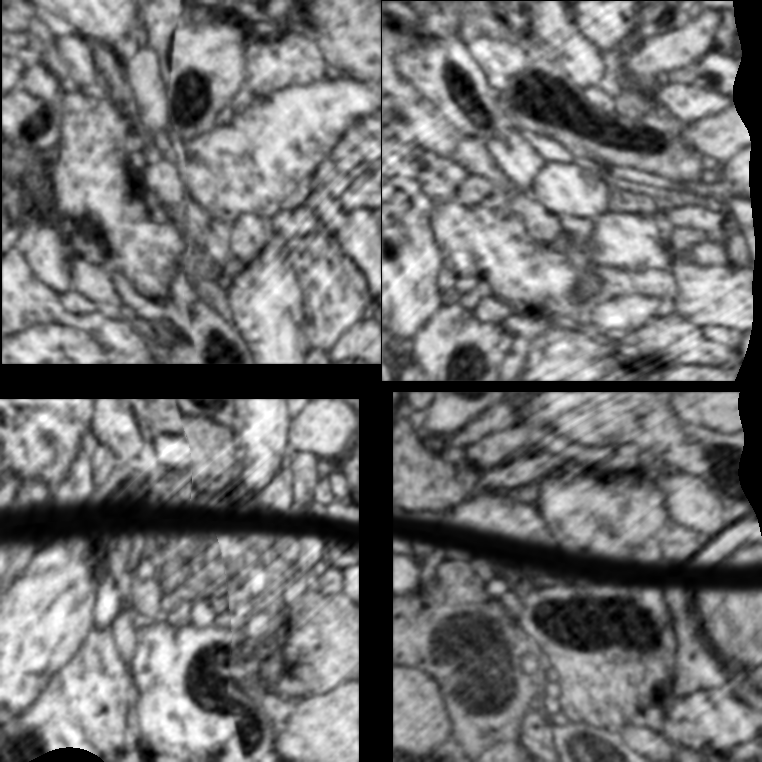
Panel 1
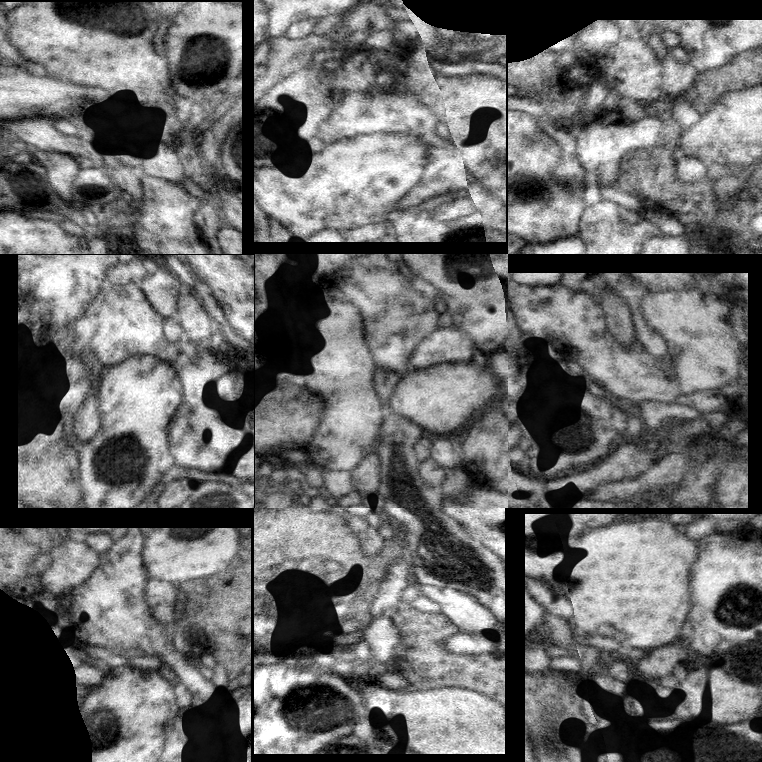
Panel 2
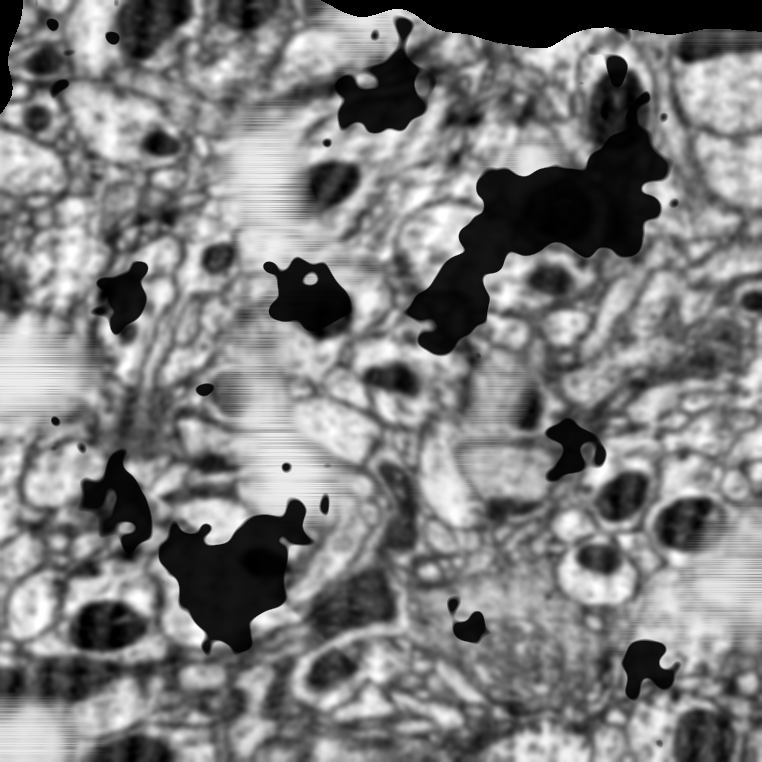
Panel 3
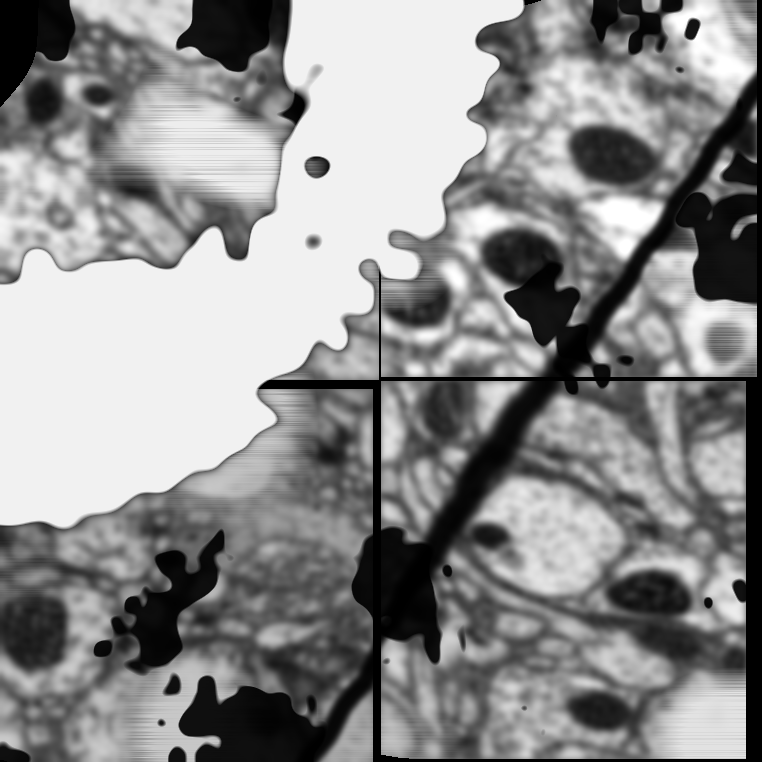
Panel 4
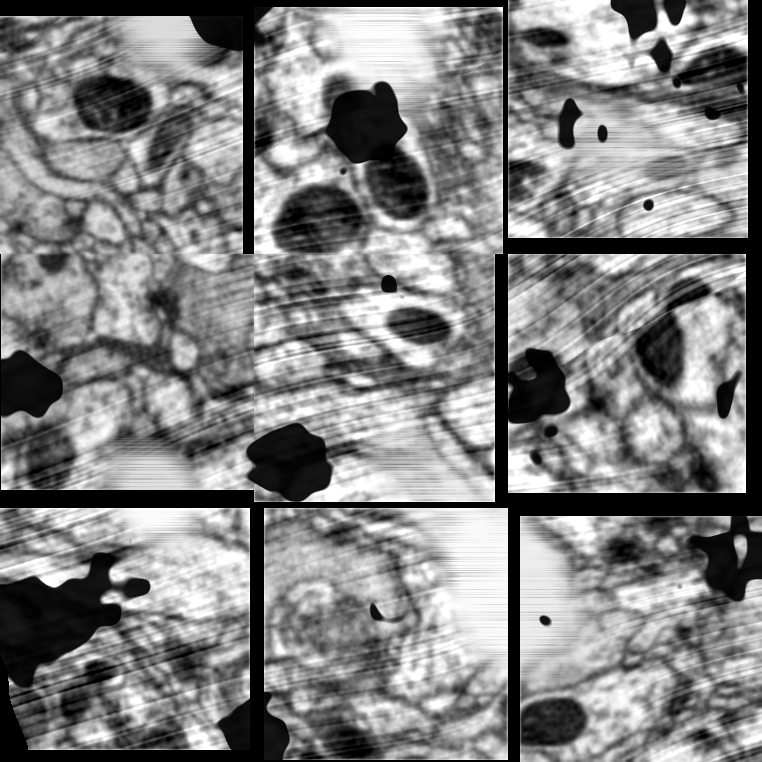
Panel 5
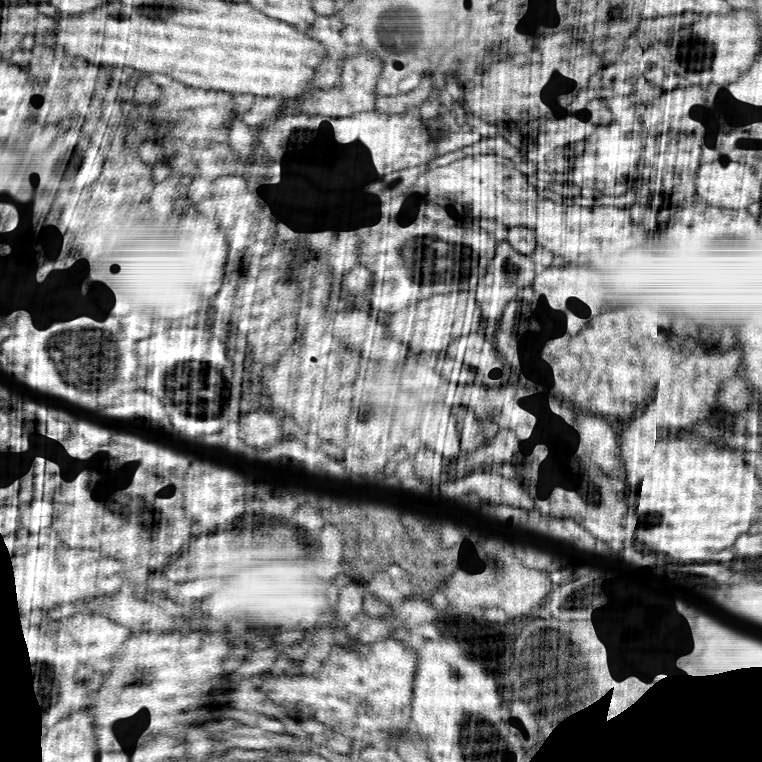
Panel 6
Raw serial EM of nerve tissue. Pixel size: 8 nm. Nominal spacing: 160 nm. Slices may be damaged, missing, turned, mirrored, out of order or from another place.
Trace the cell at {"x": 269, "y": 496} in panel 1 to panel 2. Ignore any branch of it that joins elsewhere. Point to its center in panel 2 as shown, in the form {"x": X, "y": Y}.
{"x": 366, "y": 478}

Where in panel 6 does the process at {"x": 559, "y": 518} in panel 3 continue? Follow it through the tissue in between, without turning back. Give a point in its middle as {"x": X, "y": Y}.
{"x": 261, "y": 430}

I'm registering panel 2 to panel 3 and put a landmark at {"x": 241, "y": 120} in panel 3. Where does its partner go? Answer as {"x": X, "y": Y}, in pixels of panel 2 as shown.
{"x": 623, "y": 111}

